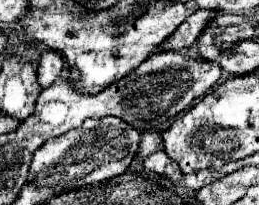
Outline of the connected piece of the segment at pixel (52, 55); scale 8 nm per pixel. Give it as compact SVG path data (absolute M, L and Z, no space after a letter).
M52 49L44 51L40 55L40 61L38 61L38 81L40 81L40 85L42 87L52 85L60 77L62 67L64 67L64 61L62 61L58 51L52 51Z

